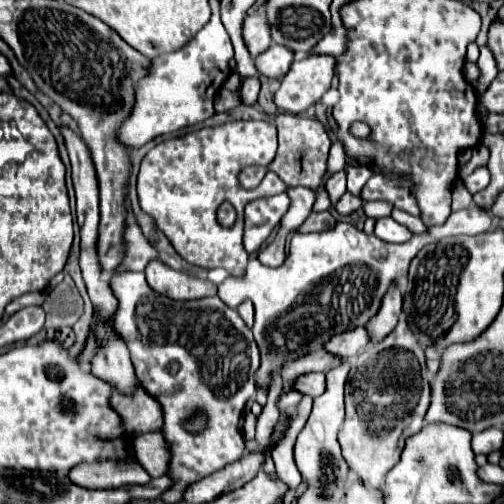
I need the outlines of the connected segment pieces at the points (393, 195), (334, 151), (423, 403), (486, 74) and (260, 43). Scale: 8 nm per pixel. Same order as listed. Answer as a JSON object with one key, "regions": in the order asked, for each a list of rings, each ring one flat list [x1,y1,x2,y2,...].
{"regions":[[[372,175,368,183,360,191,360,199,366,201,386,201,394,209,402,209,410,215,418,215,418,205,408,191,408,185,402,185,400,179,392,179,390,175]],[[336,141,332,147,330,147,330,157,328,157,328,175,332,175,334,171,342,171,346,167,346,153,344,153,344,147,340,147,340,143]],[[402,317,388,337,350,361,352,369,344,395,346,419,338,441,350,471,364,479,368,487,382,487,386,473,400,459,406,435,416,435,424,427,424,415,430,405,426,357]],[[484,45,480,47,480,59,478,59,478,67,480,67,480,77,474,83,473,87,478,93,483,93,489,87,490,83,498,75,498,67,496,67,496,59,492,55,492,51]],[[259,9,245,18,242,37,244,37,244,43,246,43,252,59,272,45,264,10]]]}

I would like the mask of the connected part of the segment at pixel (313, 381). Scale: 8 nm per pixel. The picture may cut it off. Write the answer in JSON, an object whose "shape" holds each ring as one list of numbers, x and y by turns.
{"shape":[[324,373,300,375,296,379,296,383,292,383,292,389,302,395,308,395,308,397,318,397,324,393]]}

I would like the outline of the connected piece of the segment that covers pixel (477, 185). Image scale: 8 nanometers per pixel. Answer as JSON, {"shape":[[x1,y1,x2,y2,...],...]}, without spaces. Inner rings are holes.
{"shape":[[478,167,472,175,468,175,464,179,464,183,466,183,466,187,468,187,470,193,476,193,476,191,484,189,488,185,488,181,490,181,490,173,488,173,486,167]]}

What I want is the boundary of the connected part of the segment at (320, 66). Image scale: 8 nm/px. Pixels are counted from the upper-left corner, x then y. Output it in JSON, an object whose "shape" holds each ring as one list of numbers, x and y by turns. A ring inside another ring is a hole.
{"shape":[[316,53,294,61,274,95,274,103,286,113,304,113,330,89,334,79,334,65,334,57]]}

